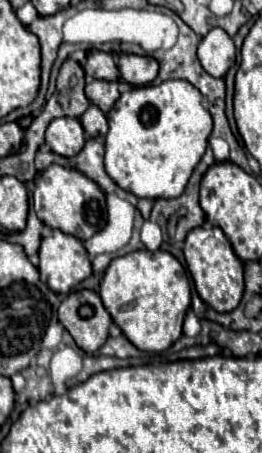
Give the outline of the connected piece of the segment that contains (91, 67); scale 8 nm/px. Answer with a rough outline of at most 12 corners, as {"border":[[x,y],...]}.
{"border":[[90,51],[84,69],[92,79],[118,81],[110,53]]}

